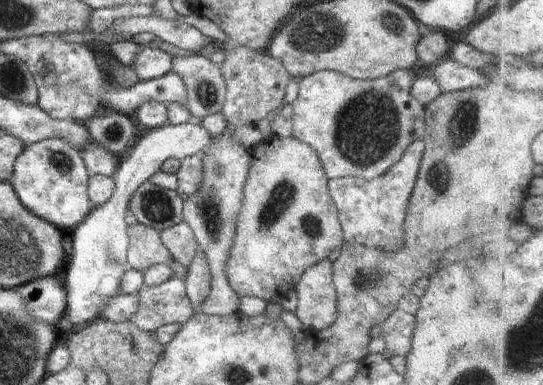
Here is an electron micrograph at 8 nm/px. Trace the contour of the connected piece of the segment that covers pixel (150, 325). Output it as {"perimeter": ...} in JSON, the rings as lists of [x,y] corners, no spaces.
{"perimeter":[[[171,278],[159,286],[143,286],[137,294],[137,302],[137,312],[129,322],[144,332],[153,333],[161,326],[175,322],[183,325],[195,314],[181,279]]]}

